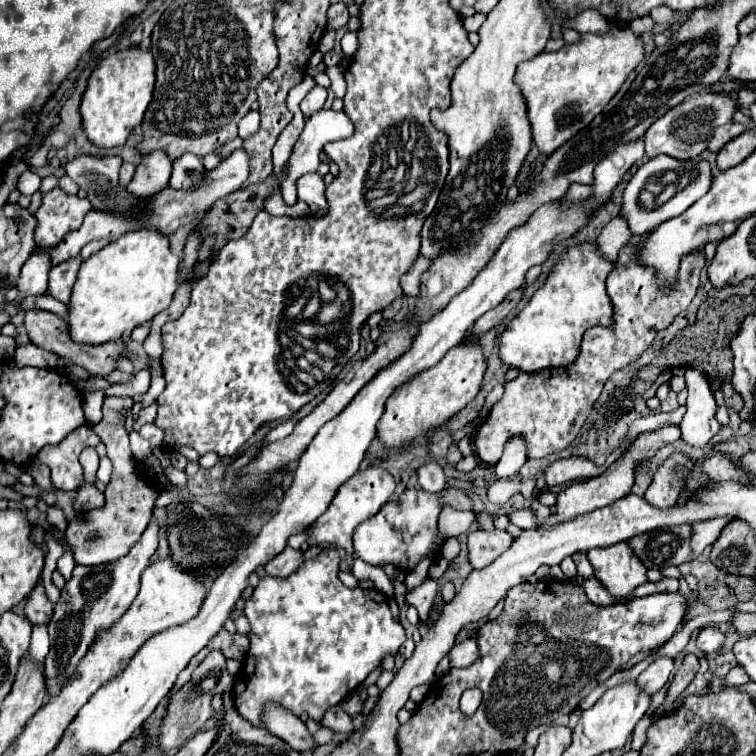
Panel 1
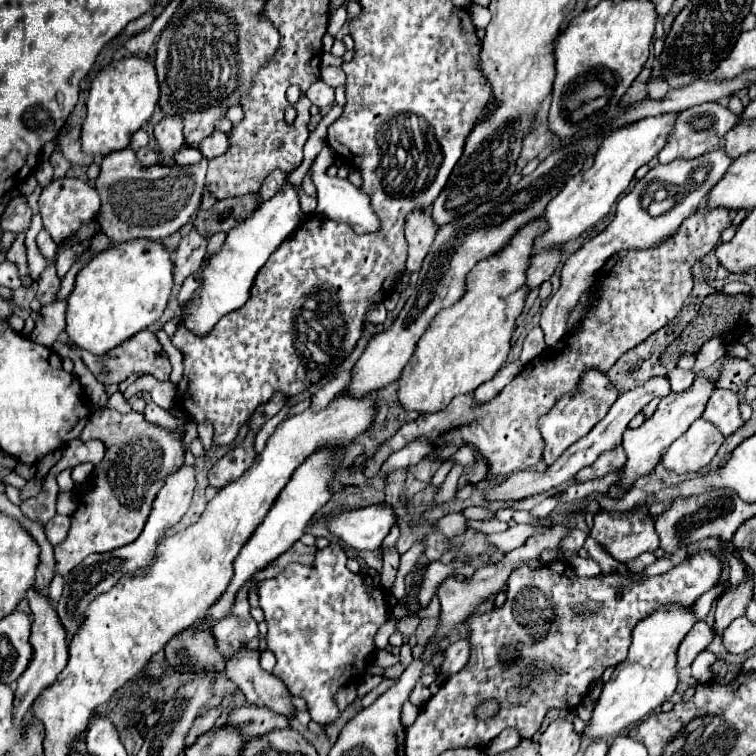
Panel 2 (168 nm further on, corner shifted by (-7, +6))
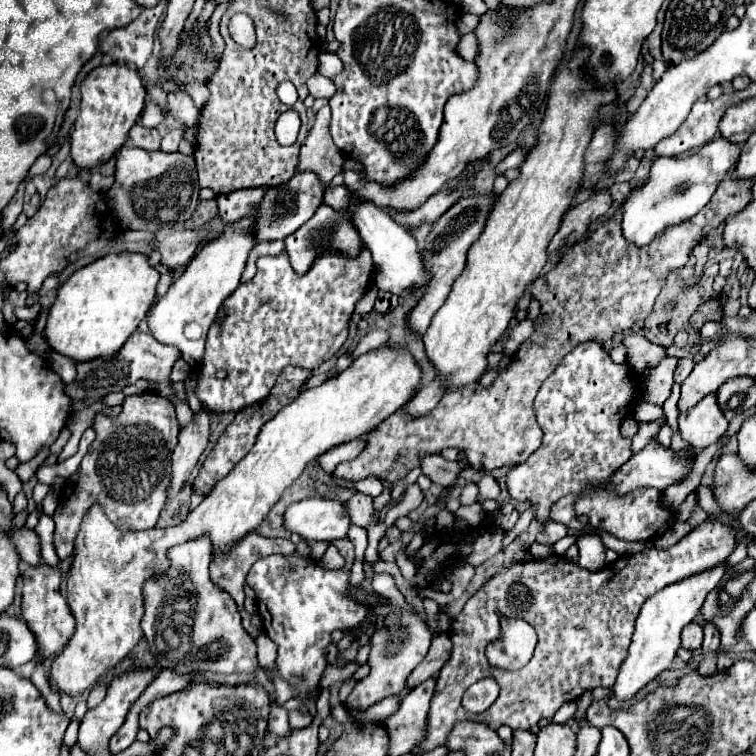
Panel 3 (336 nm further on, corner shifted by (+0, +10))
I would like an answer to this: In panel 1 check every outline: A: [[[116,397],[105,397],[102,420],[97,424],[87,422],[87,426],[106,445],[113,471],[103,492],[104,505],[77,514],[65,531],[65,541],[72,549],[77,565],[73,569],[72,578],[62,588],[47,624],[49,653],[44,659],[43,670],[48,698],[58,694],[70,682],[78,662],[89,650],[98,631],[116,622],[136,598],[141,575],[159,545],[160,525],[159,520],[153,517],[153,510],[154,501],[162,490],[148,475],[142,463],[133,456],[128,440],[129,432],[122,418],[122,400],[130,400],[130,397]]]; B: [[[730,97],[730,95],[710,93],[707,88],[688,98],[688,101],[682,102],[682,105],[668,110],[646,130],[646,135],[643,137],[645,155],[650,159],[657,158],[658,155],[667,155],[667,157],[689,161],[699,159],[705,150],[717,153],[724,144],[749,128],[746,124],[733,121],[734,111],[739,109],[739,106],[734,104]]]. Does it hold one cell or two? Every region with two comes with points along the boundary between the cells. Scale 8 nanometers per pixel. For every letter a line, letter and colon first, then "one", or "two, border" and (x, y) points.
A: two, border (152, 516), (135, 544), (121, 557), (95, 565), (77, 565)
B: two, border (732, 121), (724, 123), (714, 132), (708, 149)

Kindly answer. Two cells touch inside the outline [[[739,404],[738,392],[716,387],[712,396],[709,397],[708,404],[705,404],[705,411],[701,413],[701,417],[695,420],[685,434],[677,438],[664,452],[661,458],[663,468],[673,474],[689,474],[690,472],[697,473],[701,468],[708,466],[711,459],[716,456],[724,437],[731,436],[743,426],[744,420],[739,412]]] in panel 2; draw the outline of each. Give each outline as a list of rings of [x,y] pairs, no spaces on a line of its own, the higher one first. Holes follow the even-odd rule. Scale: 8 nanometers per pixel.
[[[716,387],[709,397],[708,404],[705,404],[705,411],[701,413],[700,418],[713,424],[723,437],[731,436],[744,424],[739,404],[738,392]]]
[[[699,417],[667,448],[661,464],[673,474],[697,473],[710,464],[723,441],[723,434],[708,420]]]

